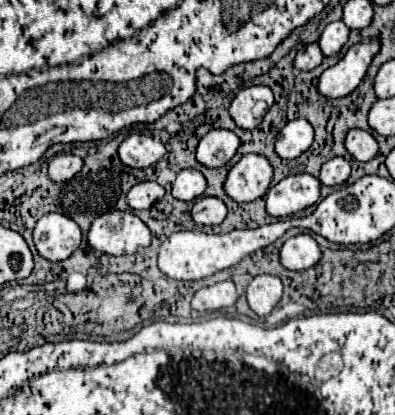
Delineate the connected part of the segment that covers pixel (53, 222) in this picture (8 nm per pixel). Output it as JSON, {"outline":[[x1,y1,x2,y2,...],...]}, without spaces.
{"outline":[[46,214,36,222,34,246,50,262,60,262,72,256,80,246,82,232,78,224,64,214]]}

